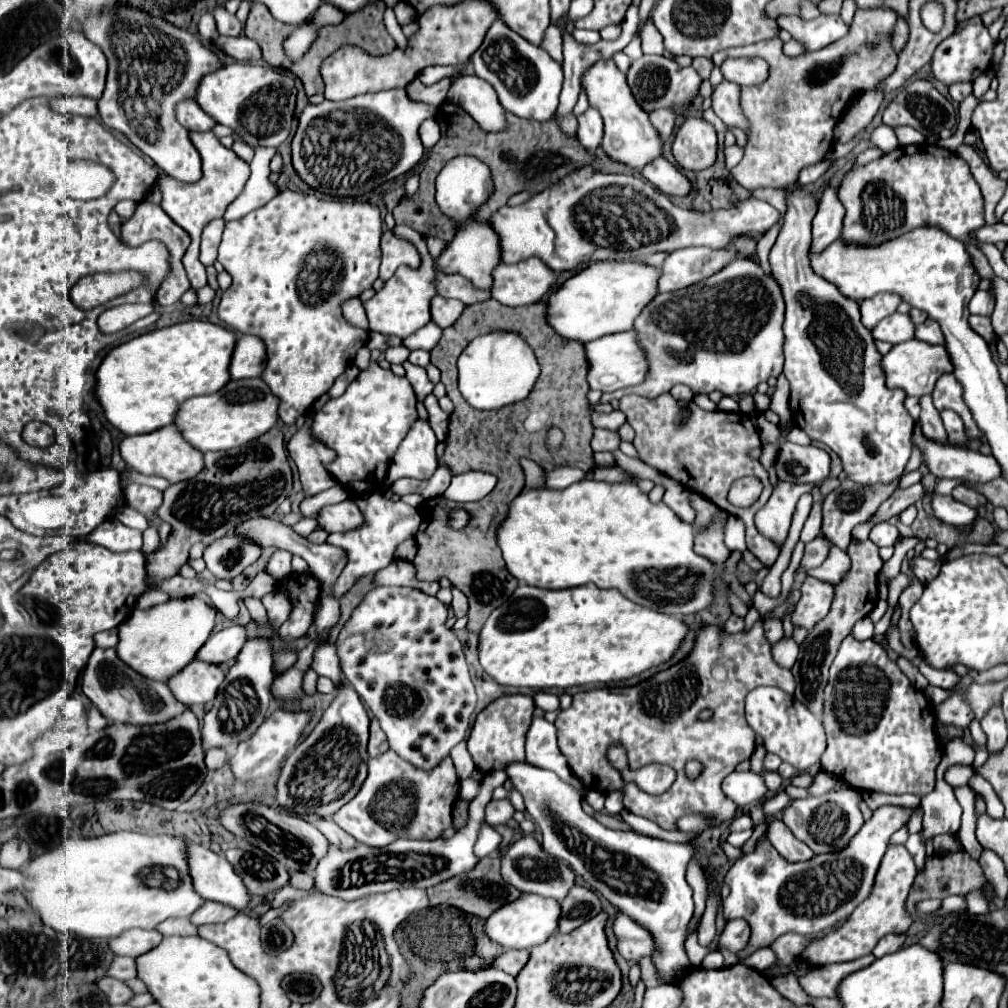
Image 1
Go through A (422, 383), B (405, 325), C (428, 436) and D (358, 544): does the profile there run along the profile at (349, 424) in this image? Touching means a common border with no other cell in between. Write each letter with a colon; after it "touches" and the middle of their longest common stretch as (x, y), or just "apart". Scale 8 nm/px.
A: touches (411, 387)
B: apart
C: touches (398, 446)
D: touches (364, 493)

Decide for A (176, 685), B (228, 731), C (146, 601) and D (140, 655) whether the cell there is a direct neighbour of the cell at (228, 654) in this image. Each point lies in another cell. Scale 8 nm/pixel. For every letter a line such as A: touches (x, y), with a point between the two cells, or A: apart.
A: touches (206, 662)
B: touches (241, 648)
C: apart
D: touches (203, 643)

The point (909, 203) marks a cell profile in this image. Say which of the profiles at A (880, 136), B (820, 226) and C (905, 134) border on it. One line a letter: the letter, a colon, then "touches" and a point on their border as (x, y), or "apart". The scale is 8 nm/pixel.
A: touches (891, 150)
B: touches (844, 211)
C: touches (911, 144)

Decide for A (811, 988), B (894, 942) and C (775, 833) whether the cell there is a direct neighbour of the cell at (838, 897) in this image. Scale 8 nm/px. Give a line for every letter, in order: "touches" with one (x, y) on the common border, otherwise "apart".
A: apart
B: apart
C: touches (785, 858)

